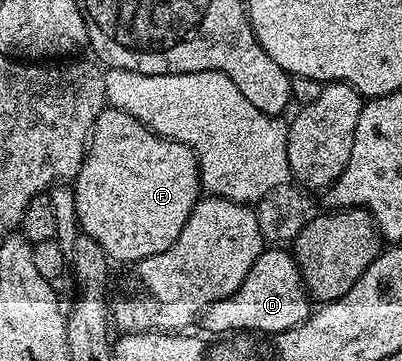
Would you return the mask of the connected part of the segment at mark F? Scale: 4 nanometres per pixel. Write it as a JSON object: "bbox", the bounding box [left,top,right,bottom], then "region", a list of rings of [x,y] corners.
{"bbox":[72,108,200,264],"region":[[[113,108],[99,112],[94,129],[90,132],[82,167],[73,178],[72,185],[81,233],[96,240],[106,257],[115,263],[137,264],[142,258],[172,248],[176,236],[180,236],[180,228],[184,228],[200,197],[200,175],[194,153],[182,142],[153,134],[144,124],[140,124],[140,120],[136,120],[136,116],[128,116],[128,112]]]}

